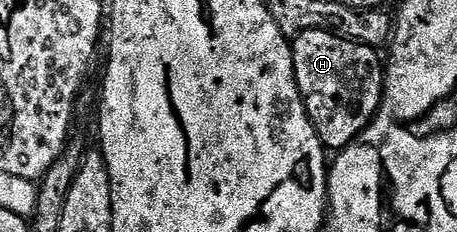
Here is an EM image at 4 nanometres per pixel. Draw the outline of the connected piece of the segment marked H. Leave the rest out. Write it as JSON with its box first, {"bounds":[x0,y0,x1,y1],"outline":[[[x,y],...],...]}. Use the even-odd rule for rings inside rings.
{"bounds":[291,31,385,151],"outline":[[[306,31],[294,36],[291,56],[295,80],[324,148],[342,151],[374,121],[385,86],[385,63],[379,55],[376,48],[342,39],[331,31]]]}

